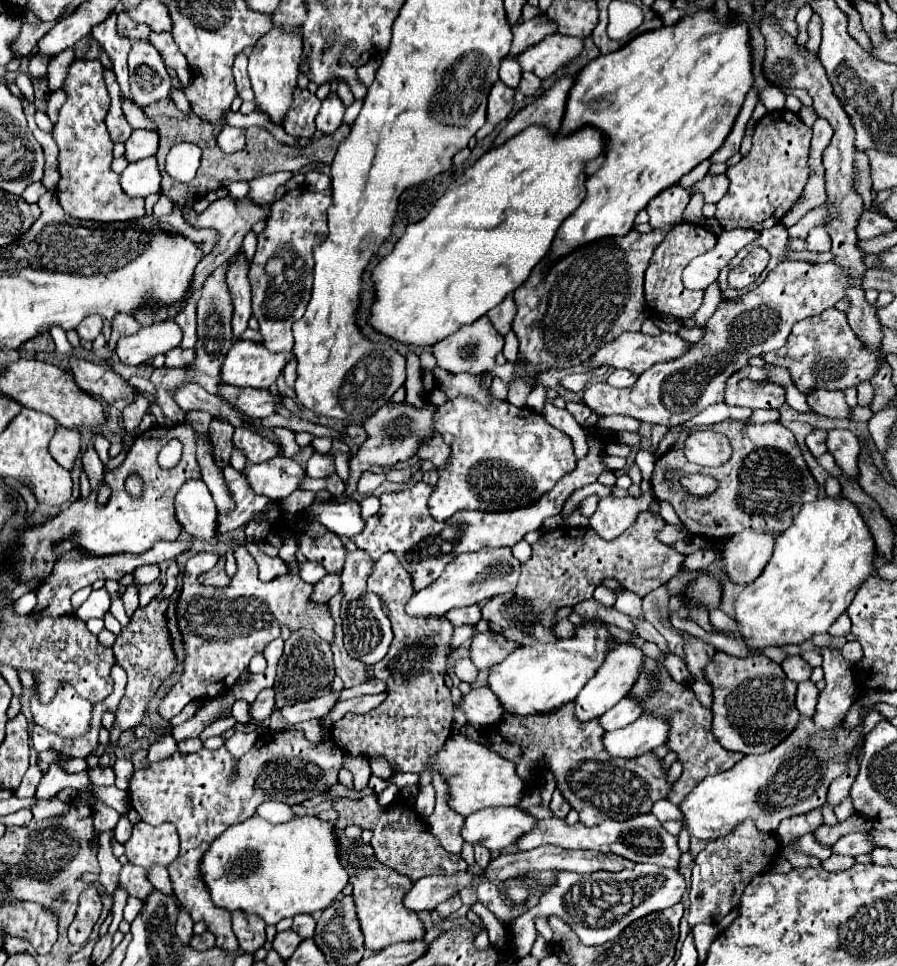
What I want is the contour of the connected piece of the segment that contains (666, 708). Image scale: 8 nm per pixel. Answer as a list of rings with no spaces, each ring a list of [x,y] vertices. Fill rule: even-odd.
[[[645,656],[643,662],[645,662],[643,674],[639,674],[635,688],[629,690],[627,698],[637,700],[643,706],[643,714],[661,716],[669,722],[667,746],[671,752],[677,754],[677,760],[683,764],[683,772],[681,772],[679,780],[673,784],[671,794],[667,798],[679,806],[683,802],[683,798],[691,792],[691,788],[695,788],[697,782],[701,782],[705,776],[729,770],[743,758],[743,754],[727,752],[723,746],[719,746],[719,742],[715,740],[715,736],[711,732],[711,710],[703,708],[699,704],[691,686],[675,682],[671,678],[671,674],[667,672],[667,668],[659,666],[657,660]]]

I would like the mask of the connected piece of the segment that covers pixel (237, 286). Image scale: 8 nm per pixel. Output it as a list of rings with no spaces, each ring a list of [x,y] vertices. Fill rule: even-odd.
[[[241,254],[237,260],[231,262],[227,272],[227,284],[233,298],[233,338],[239,340],[241,334],[247,328],[247,322],[251,318],[251,286],[247,278],[247,260]]]

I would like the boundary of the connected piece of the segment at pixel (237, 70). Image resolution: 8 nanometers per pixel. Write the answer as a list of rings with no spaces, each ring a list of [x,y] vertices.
[[[243,52],[235,56],[233,76],[235,76],[235,84],[237,84],[239,96],[243,100],[253,100],[253,90],[251,90],[251,82],[249,82],[249,74],[247,74],[247,56]]]

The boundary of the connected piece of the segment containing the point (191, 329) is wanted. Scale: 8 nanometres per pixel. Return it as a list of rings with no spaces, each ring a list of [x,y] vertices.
[[[191,296],[185,304],[185,308],[175,316],[175,322],[183,330],[183,340],[181,348],[193,348],[197,342],[197,320],[195,320],[195,304],[197,296]]]

